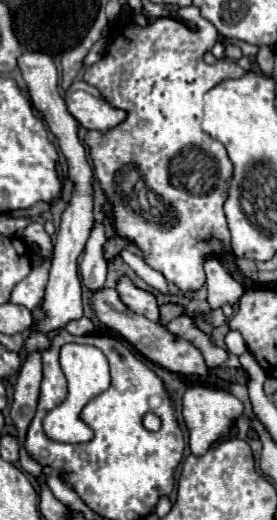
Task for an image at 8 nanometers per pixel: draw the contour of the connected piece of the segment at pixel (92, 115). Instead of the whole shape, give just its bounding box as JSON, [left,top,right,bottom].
[64,81,126,131]

